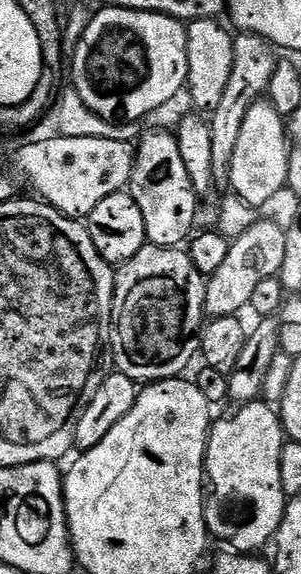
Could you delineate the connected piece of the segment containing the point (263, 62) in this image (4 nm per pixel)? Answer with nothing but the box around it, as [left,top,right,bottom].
[210,33,277,184]

